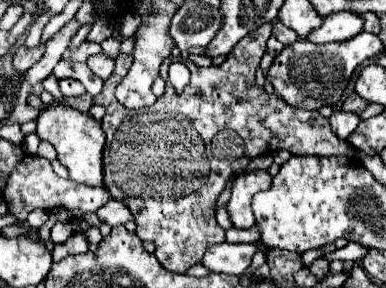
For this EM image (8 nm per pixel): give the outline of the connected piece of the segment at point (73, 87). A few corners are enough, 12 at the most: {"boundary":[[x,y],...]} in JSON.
{"boundary":[[59,79],[63,95],[77,97],[85,87],[75,79]]}

